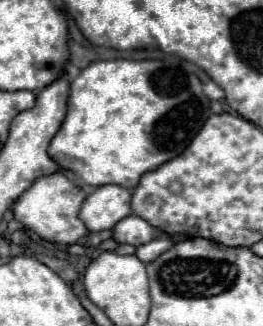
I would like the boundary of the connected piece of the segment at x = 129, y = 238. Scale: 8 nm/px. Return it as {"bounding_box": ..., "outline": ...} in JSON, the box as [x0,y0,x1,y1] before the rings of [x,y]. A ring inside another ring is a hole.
{"bounding_box":[113,216,165,246],"outline":[[[127,216],[113,228],[113,238],[119,240],[121,244],[141,246],[141,244],[147,244],[161,236],[165,236],[165,232],[151,226],[147,220],[139,218],[139,216]]]}

